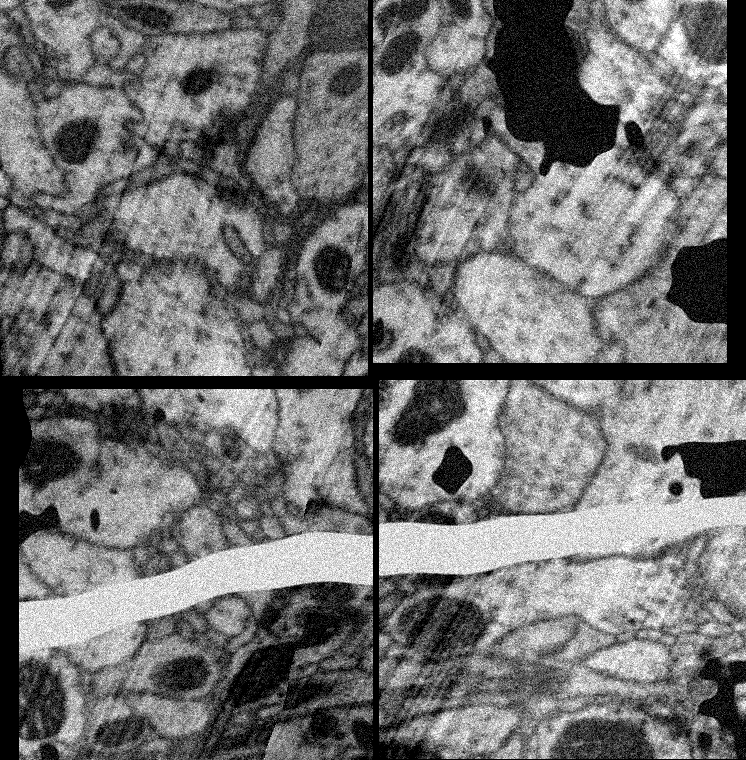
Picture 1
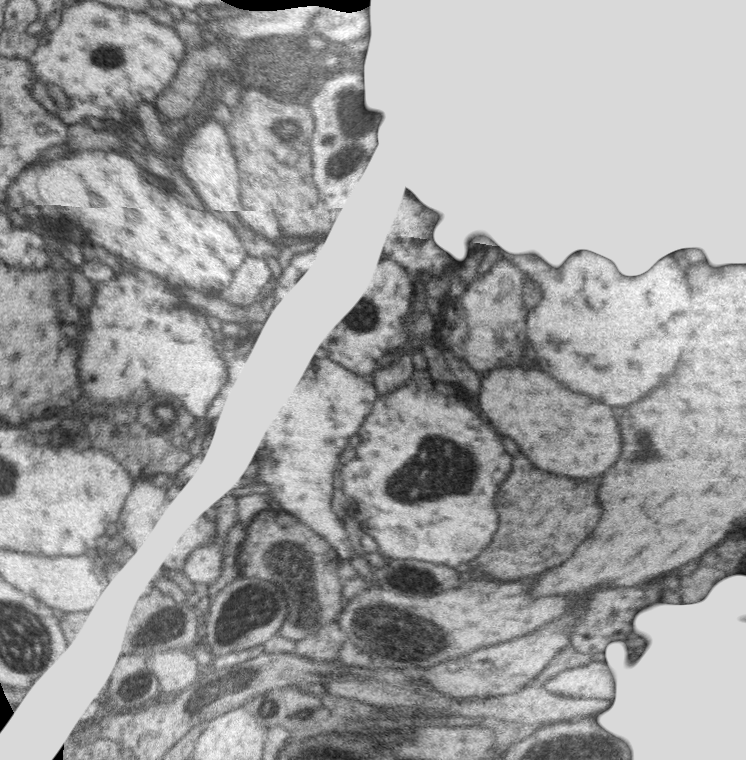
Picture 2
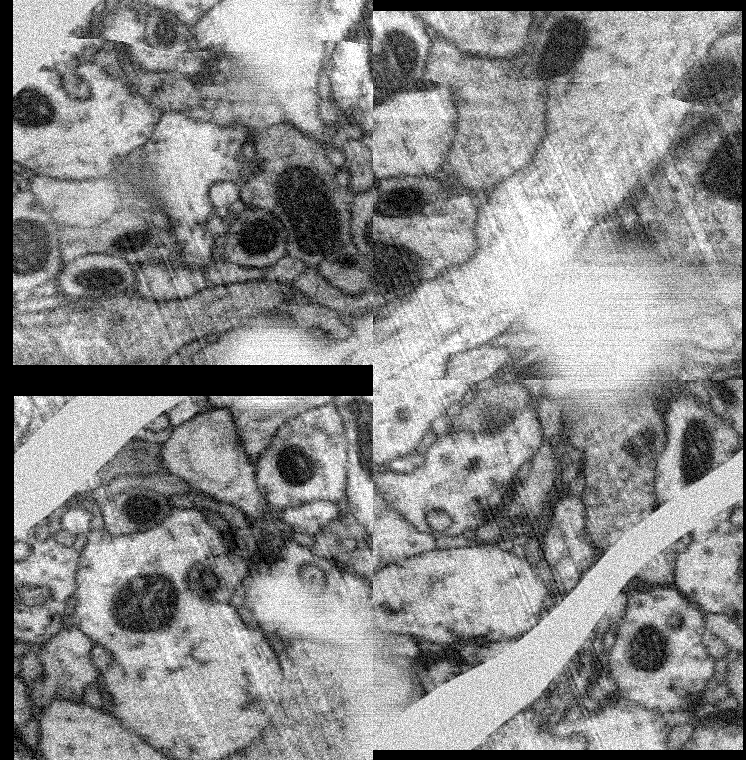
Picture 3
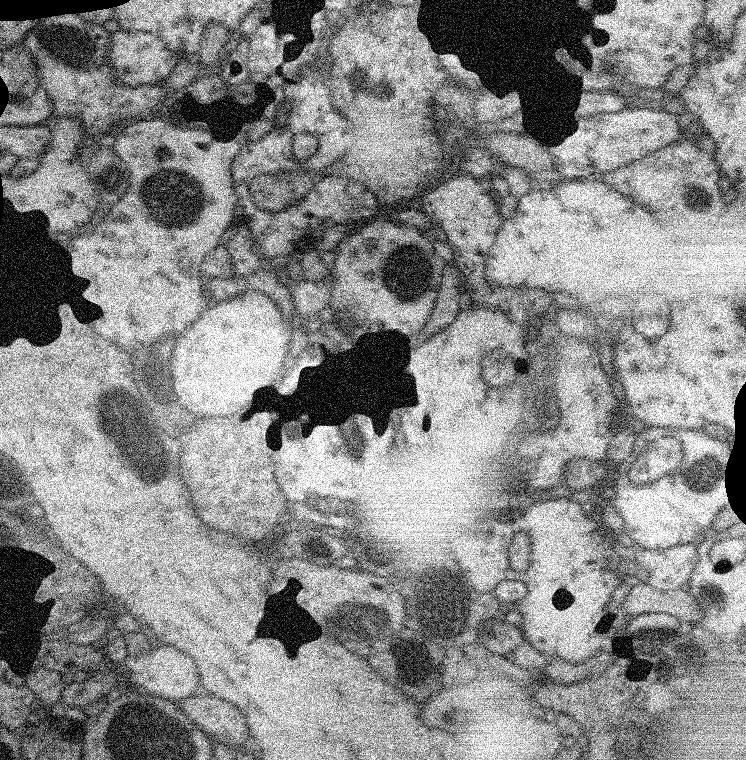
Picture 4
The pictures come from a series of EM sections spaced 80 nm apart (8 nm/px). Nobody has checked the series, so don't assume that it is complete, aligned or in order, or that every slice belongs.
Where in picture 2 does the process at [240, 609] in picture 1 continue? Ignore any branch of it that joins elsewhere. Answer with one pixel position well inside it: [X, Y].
[206, 563]

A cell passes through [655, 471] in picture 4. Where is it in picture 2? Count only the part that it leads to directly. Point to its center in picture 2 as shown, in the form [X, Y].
[25, 368]

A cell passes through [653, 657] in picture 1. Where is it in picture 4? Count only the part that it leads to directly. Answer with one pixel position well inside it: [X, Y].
[163, 672]

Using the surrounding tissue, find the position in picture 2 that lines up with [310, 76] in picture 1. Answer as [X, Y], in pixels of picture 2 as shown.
[242, 108]

